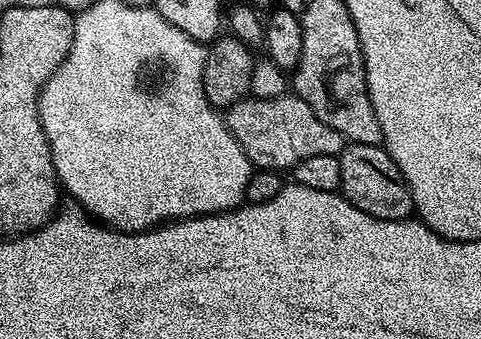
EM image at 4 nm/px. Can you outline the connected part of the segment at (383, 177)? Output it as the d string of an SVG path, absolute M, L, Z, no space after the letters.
M352 142L343 145L340 160L340 191L360 212L368 216L376 216L380 220L400 222L414 214L412 192L392 156L382 146Z

